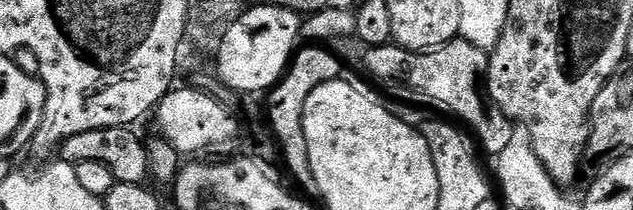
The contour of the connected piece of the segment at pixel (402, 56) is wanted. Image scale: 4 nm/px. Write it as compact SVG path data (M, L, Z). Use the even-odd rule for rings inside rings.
M458 38L427 52L412 52L410 48L402 48L393 42L378 48L366 47L364 51L365 68L370 78L395 99L406 100L409 104L426 104L429 108L458 116L453 118L471 130L480 147L490 152L490 157L503 154L503 149L510 144L515 124L489 98L486 49L476 48L471 42Z

